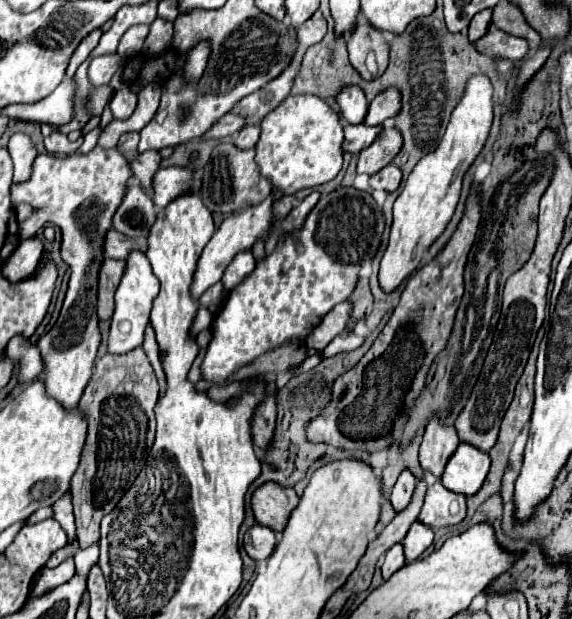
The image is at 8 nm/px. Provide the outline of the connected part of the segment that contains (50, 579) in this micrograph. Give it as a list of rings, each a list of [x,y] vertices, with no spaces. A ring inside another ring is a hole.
[[[73,556],[64,560],[56,568],[49,569],[45,567],[39,573],[33,582],[30,596],[38,597],[52,590],[55,587],[64,584],[70,580],[75,573],[75,564]]]

